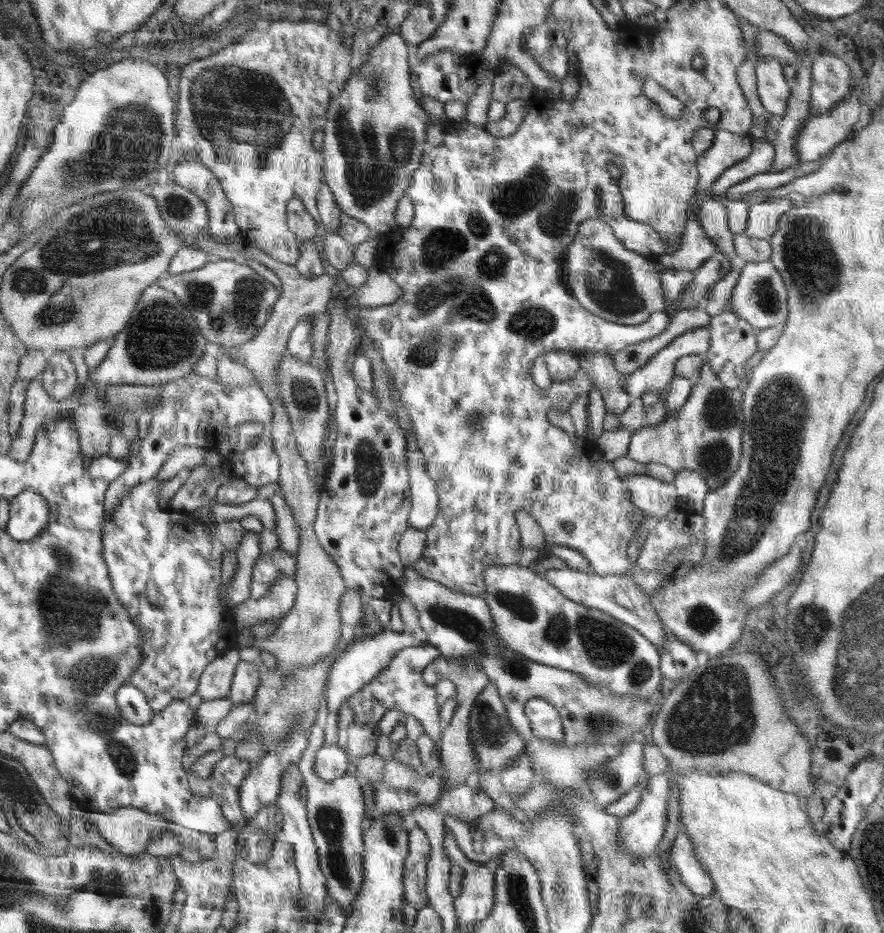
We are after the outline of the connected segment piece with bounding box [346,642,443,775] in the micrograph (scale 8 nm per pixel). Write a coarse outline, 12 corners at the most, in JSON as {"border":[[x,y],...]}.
{"border":[[425,642],[398,651],[346,699],[358,728],[389,710],[419,720],[416,742],[428,775],[440,763],[437,692],[424,668],[439,650]]}

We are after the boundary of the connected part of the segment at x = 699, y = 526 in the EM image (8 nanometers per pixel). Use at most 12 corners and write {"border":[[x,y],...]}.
{"border":[[677,509],[641,546],[640,572],[662,575],[659,589],[704,564],[701,513]]}

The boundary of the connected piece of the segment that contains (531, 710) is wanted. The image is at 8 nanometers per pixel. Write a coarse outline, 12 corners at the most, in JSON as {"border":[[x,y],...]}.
{"border":[[543,698],[523,707],[533,736],[563,742],[558,709]]}

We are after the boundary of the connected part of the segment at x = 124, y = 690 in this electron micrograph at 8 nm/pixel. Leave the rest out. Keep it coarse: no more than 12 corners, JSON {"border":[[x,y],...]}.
{"border":[[124,681],[118,704],[124,718],[147,725],[155,712],[139,687]]}

